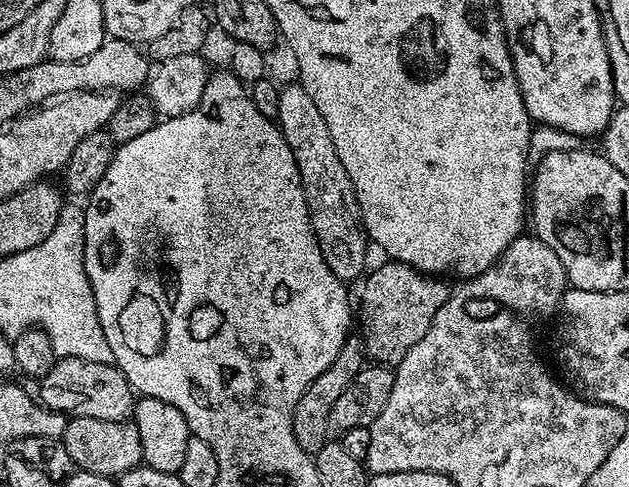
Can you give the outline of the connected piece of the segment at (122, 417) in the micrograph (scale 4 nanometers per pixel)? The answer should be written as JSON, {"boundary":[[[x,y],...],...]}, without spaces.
{"boundary":[[[80,357],[59,358],[44,377],[29,384],[28,390],[50,411],[61,411],[71,416],[100,417],[100,421],[125,423],[134,414],[136,392],[113,363],[84,361]]]}

